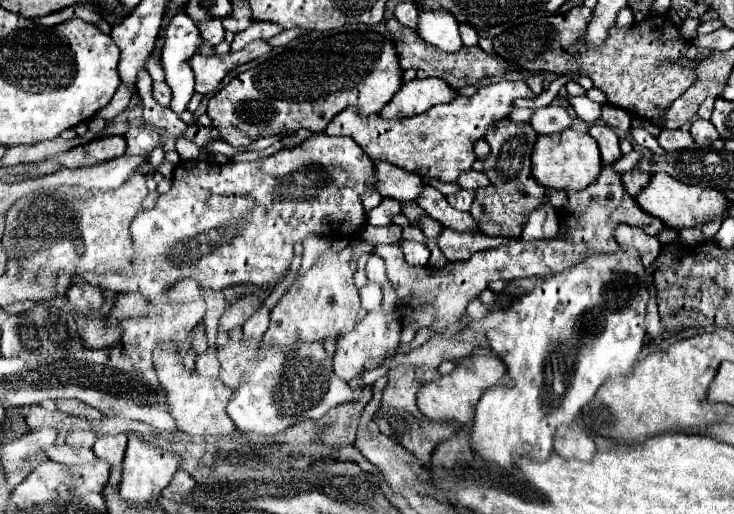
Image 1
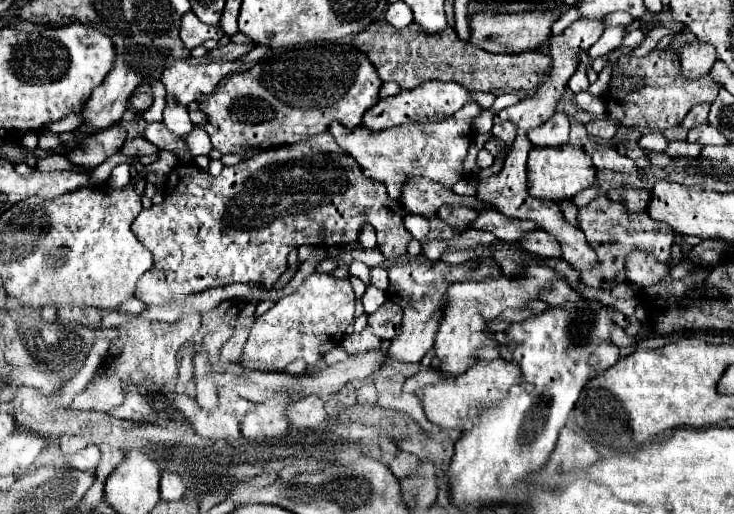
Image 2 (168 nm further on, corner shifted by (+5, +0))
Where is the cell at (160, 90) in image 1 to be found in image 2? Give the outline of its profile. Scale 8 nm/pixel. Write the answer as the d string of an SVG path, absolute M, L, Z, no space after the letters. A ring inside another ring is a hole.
M135 93L135 95L131 95L131 97L129 97L129 101L127 101L127 103L129 103L129 107L131 107L131 109L145 111L145 109L151 105L151 101L153 101L153 99L151 99L149 95L145 95L145 93Z

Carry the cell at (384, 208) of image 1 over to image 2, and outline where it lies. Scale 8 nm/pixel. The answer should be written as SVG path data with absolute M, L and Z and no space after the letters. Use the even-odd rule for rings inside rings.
M467 103L467 107L443 121L389 127L385 131L369 131L365 127L347 129L341 123L333 123L329 127L329 133L335 137L337 145L343 151L357 159L359 167L369 179L383 183L387 187L389 197L399 199L403 185L413 177L433 179L435 183L441 183L447 189L451 189L459 179L465 177L463 161L467 159L467 149L473 137L471 121L479 115L479 111L481 107L477 103Z

